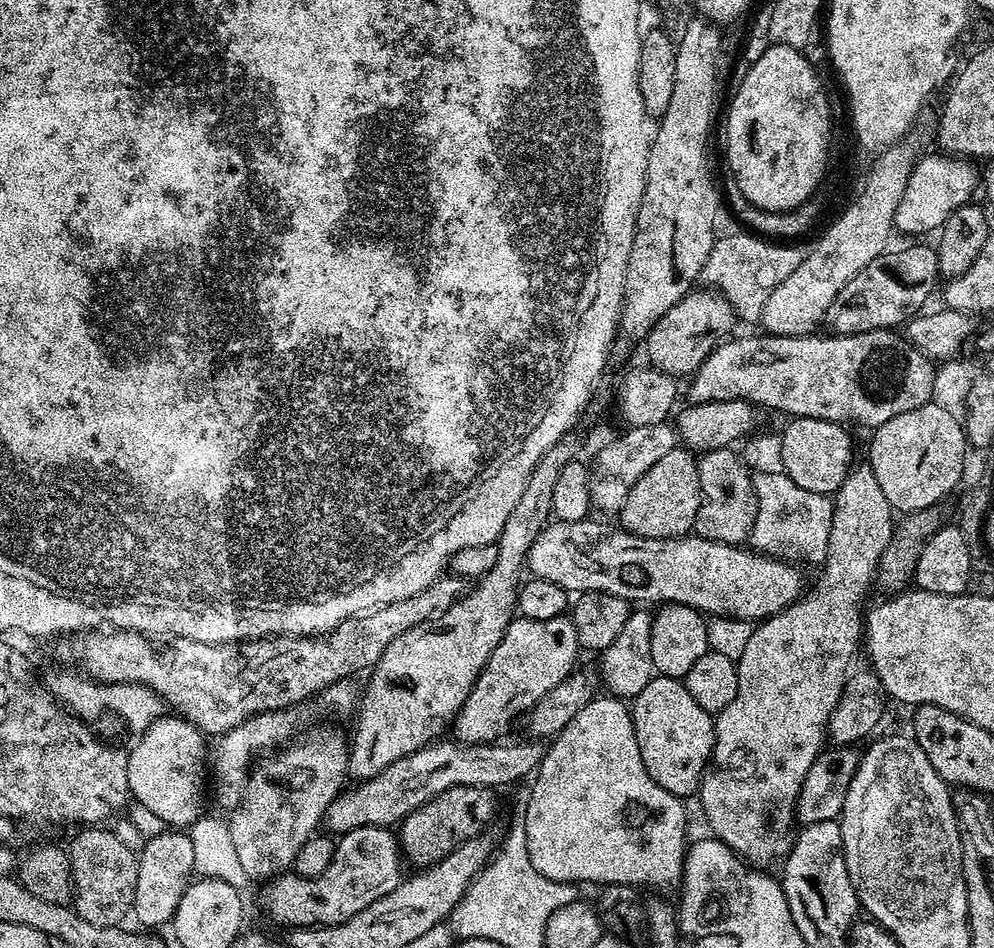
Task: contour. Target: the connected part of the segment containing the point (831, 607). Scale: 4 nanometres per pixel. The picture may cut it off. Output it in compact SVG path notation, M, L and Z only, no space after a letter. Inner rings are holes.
M856 462L842 486L834 493L834 503L832 505L832 521L830 522L830 538L826 546L826 558L822 565L824 573L820 576L820 581L816 584L813 592L805 591L799 600L783 608L778 614L769 616L766 620L761 620L755 625L750 634L750 642L746 642L746 650L738 654L736 660L736 669L738 670L738 694L734 694L734 702L726 706L726 710L715 713L716 721L716 745L712 747L712 758L705 771L704 777L700 779L700 808L704 811L704 820L708 823L708 828L715 839L720 840L730 851L735 852L745 864L757 869L771 869L771 864L779 865L792 851L794 843L794 829L797 827L796 803L802 790L802 782L806 774L810 774L810 766L818 758L820 752L826 747L826 737L828 735L828 720L831 714L839 705L840 696L844 692L844 684L850 675L850 669L853 667L852 659L856 656L856 647L862 644L862 608L860 612L860 603L864 600L864 595L868 592L868 586L873 585L876 569L879 566L879 560L892 540L894 531L894 509L890 502L886 502L886 494L882 494L882 486L878 486L878 478L874 478L874 470L867 462Z

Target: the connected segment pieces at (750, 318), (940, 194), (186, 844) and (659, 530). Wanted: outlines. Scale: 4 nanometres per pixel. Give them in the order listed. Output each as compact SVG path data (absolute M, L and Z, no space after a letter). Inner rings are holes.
M740 230L742 232L734 232L726 236L717 237L714 246L711 248L710 257L706 260L706 265L700 271L699 281L710 288L718 289L724 297L730 302L735 310L737 317L744 323L759 323L761 310L763 308L763 299L761 297L750 299L750 290L767 291L770 287L785 280L790 273L794 273L798 266L802 264L806 256L809 254L810 246L796 246L800 244L789 244L786 242L773 242L759 235Z
M951 154L924 156L912 165L906 190L902 190L902 202L898 202L895 231L909 232L912 238L920 238L923 232L935 233L958 210L958 206L973 199L972 191L978 188L977 165L968 158L957 158Z
M165 830L143 841L143 848L138 852L138 886L131 910L141 929L160 930L156 928L171 925L178 902L182 902L182 894L192 883L195 870L194 842L187 831Z
M677 446L654 463L634 484L625 505L619 510L618 520L624 531L635 536L665 540L689 535L694 529L700 506L697 457L689 449Z

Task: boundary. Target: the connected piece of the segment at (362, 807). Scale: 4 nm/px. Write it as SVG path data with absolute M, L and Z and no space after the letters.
M444 738L428 744L414 754L406 754L406 758L398 758L398 762L390 762L390 766L382 770L382 774L353 783L353 788L345 787L336 795L334 802L330 802L323 823L326 828L328 824L327 831L332 834L343 834L362 826L396 826L408 817L409 812L418 810L435 796L454 786L499 790L503 784L512 784L515 780L527 781L540 767L545 749L532 738L524 738L521 744L504 743L462 744Z

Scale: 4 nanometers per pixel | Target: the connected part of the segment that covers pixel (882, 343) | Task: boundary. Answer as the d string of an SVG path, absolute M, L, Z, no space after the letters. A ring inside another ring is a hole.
M879 328L878 330L866 330L865 332L849 332L847 334L827 334L828 336L820 337L820 334L809 334L807 336L773 336L771 334L759 334L760 336L740 336L737 340L732 340L733 338L725 339L723 342L716 345L713 348L712 353L706 357L702 362L702 366L696 372L693 372L690 377L690 383L692 385L688 388L688 398L686 398L688 404L701 404L702 402L714 402L715 400L746 400L750 404L759 406L761 409L764 408L781 408L784 412L789 412L787 415L789 417L795 418L797 416L809 416L810 418L818 418L819 420L829 420L835 424L841 422L849 422L848 420L853 420L856 424L865 424L868 430L874 430L882 422L890 422L890 418L898 418L898 414L906 414L906 410L918 410L918 406L929 403L932 398L932 391L934 390L934 380L937 369L934 367L933 361L926 355L918 351L918 349L913 346L913 344L908 341L903 334L899 331L890 328Z

